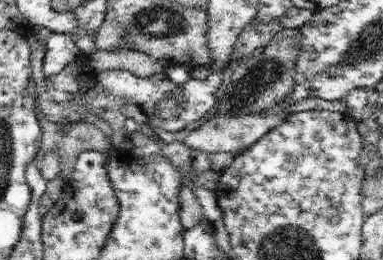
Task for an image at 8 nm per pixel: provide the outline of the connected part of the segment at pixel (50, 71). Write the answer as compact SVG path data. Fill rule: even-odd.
M54 33L47 39L45 45L47 48L42 62L45 77L57 75L81 53L71 34Z

